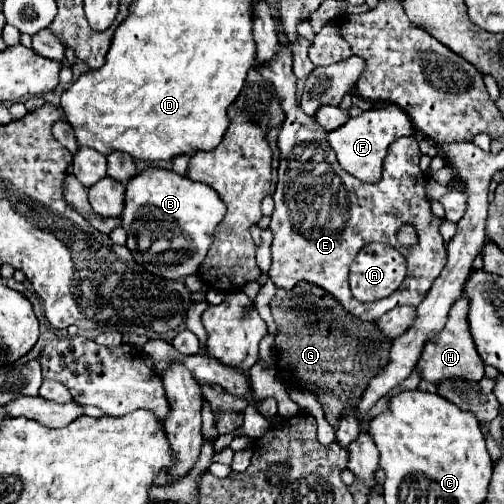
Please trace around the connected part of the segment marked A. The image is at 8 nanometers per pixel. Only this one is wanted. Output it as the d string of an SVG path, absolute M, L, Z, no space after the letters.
M372 243L356 255L350 267L352 295L358 301L376 301L376 299L388 297L400 287L400 283L404 281L404 275L406 275L406 259L392 247L386 247L382 243Z

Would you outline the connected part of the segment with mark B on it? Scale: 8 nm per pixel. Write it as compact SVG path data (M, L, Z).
M148 167L126 183L122 211L122 227L128 233L126 247L146 271L166 279L182 279L198 271L224 213L222 199L208 185L170 169Z

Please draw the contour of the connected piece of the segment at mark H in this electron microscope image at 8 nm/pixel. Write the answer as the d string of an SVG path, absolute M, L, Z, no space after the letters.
M464 297L460 301L456 301L454 309L450 309L444 329L436 337L426 341L422 355L416 363L416 371L424 381L434 383L434 385L440 385L448 379L466 379L466 381L476 383L484 377L484 363L482 363L478 351L474 349L474 341L472 341L468 325L466 325L466 299Z

